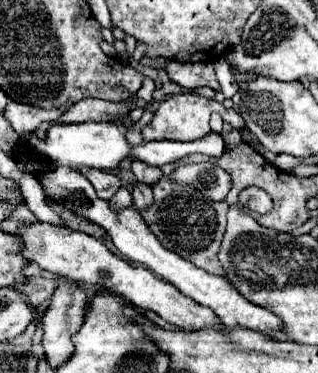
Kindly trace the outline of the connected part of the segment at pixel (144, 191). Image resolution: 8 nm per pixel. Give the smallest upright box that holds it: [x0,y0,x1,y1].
[132,182,152,210]

